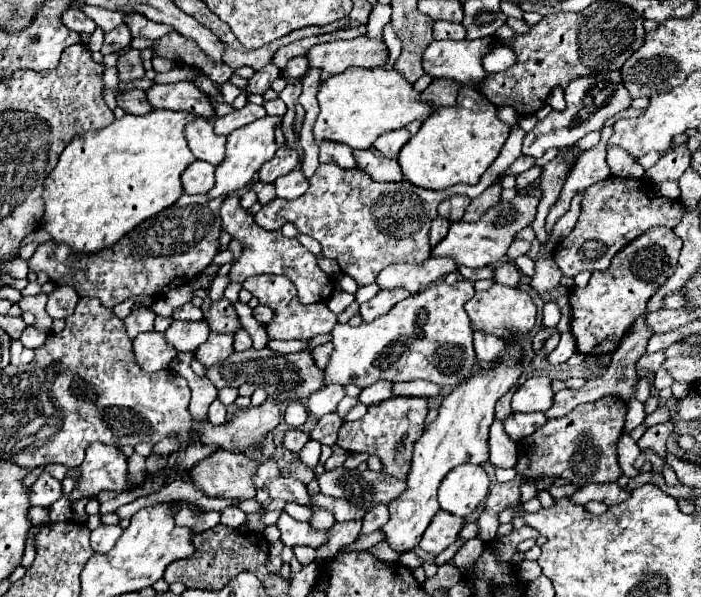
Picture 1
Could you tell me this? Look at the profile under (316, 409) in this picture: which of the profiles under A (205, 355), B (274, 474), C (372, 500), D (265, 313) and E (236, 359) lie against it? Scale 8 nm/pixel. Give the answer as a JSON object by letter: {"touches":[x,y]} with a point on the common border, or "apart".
{"A":"apart","B":"apart","C":"apart","D":"apart","E":{"touches":[315,391]}}

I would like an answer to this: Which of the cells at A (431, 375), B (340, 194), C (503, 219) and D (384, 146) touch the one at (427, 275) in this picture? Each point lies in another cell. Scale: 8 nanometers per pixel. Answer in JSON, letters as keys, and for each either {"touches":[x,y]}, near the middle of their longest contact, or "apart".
{"A":{"touches":[427,287]},"B":{"touches":[401,263]},"C":{"touches":[447,257]},"D":"apart"}

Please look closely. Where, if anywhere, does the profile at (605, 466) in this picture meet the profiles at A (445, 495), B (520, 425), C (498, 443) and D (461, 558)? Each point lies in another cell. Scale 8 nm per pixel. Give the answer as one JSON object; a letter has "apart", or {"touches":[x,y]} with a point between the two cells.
{"A":{"touches":[486,496]},"B":{"touches":[533,431]},"C":{"touches":[517,455]},"D":{"touches":[481,540]}}

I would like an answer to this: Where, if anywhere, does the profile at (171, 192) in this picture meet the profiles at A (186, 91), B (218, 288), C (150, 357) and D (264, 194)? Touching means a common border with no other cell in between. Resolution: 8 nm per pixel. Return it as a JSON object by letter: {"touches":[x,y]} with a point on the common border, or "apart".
{"A":{"touches":[175,110]},"B":"apart","C":"apart","D":"apart"}

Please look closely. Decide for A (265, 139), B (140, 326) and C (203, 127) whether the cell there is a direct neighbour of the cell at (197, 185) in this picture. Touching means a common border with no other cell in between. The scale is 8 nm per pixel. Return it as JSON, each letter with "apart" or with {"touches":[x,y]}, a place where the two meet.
{"A":{"touches":[213,181]},"B":"apart","C":{"touches":[206,161]}}

